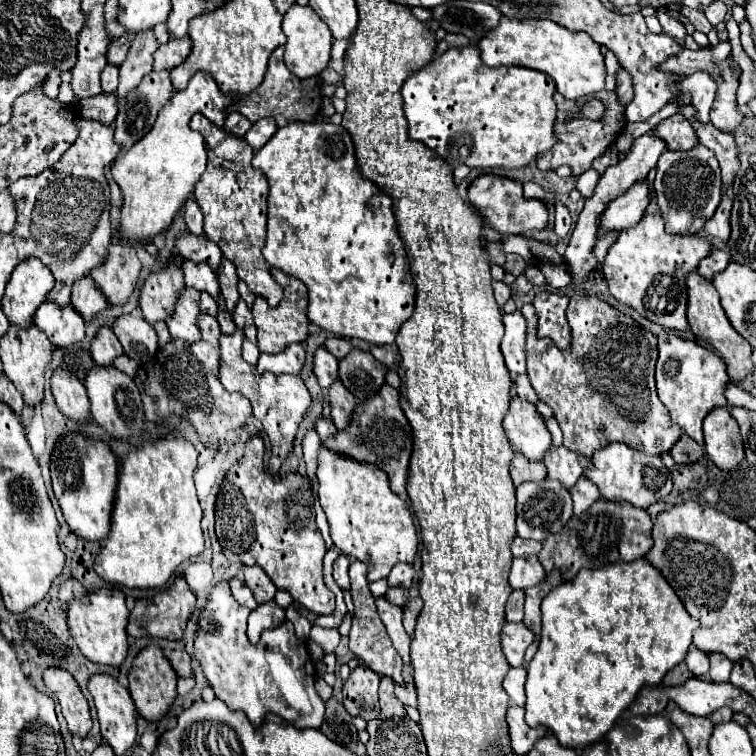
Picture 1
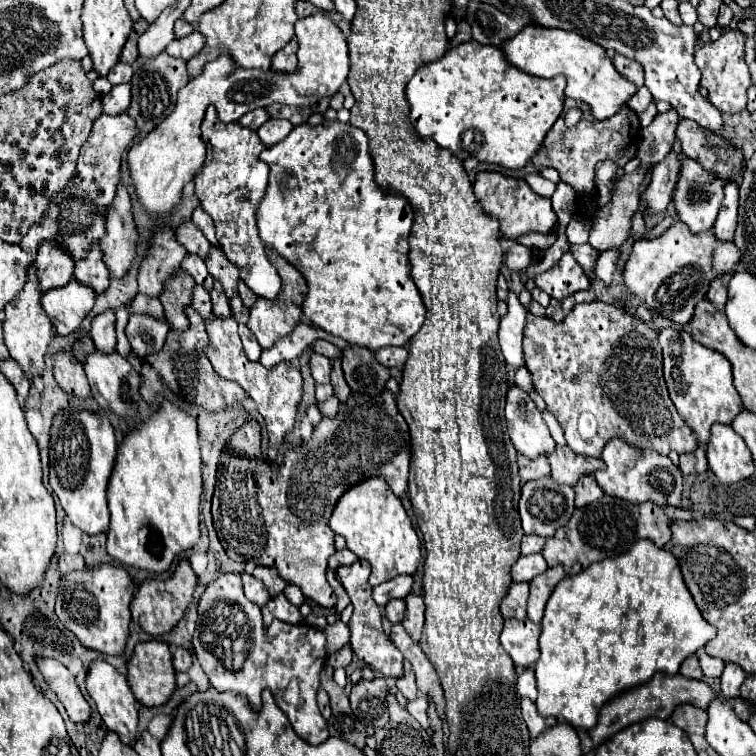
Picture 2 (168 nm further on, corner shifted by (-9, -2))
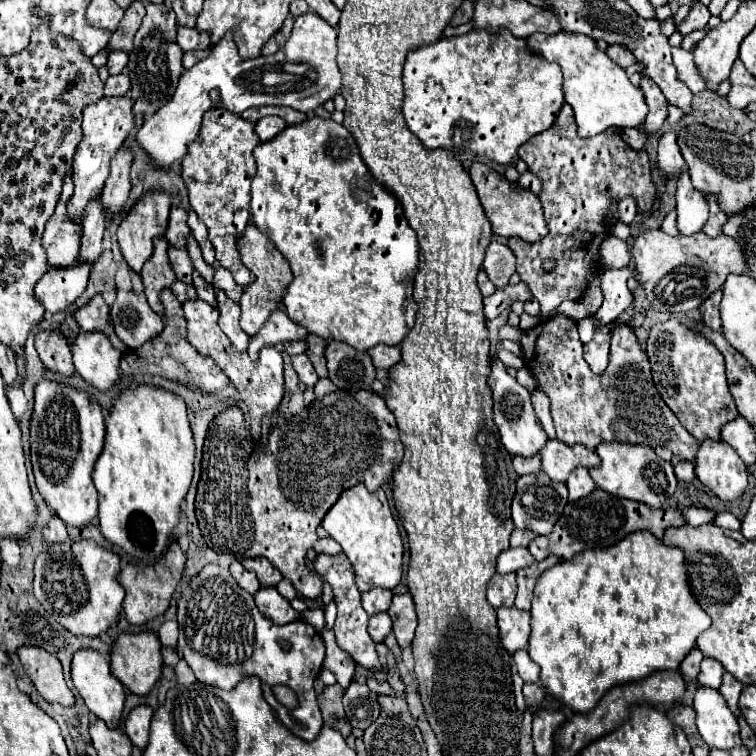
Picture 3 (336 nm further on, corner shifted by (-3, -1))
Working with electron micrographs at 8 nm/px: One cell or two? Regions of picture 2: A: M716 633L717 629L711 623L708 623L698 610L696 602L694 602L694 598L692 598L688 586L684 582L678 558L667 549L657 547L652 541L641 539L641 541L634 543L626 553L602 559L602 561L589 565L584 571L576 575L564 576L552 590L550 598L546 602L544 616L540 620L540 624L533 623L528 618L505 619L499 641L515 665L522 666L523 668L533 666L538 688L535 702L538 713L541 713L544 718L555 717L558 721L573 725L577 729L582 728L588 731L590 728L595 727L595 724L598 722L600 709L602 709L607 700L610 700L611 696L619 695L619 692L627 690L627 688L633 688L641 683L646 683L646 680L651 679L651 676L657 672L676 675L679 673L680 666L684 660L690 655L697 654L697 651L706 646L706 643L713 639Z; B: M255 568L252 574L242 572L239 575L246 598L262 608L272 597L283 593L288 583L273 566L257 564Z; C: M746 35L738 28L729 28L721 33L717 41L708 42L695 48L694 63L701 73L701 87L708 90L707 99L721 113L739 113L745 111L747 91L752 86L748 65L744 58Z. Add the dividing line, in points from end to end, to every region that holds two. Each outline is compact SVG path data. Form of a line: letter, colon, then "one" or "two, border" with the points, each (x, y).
A: two, border (540, 623), (538, 657), (535, 660), (534, 666)
B: two, border (250, 574), (265, 586), (271, 597)
C: one

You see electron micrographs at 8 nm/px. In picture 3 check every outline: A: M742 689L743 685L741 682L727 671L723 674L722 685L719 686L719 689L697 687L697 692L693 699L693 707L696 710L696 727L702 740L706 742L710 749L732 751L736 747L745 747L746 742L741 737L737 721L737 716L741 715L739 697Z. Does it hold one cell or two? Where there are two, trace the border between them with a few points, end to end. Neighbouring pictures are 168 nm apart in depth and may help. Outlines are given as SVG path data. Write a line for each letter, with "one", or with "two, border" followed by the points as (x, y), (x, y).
A: two, border (719, 689), (718, 691), (727, 707), (736, 716)

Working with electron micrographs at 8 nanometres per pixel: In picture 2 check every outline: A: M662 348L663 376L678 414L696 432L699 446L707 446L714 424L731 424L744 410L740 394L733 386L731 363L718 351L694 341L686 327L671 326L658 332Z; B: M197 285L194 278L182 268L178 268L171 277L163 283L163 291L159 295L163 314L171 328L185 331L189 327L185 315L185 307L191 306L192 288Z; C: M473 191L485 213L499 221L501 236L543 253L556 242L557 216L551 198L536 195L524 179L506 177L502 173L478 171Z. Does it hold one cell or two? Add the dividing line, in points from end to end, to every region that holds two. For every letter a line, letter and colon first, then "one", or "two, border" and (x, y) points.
A: one
B: one
C: two, border (555, 228), (545, 233), (529, 232), (521, 234), (516, 239)

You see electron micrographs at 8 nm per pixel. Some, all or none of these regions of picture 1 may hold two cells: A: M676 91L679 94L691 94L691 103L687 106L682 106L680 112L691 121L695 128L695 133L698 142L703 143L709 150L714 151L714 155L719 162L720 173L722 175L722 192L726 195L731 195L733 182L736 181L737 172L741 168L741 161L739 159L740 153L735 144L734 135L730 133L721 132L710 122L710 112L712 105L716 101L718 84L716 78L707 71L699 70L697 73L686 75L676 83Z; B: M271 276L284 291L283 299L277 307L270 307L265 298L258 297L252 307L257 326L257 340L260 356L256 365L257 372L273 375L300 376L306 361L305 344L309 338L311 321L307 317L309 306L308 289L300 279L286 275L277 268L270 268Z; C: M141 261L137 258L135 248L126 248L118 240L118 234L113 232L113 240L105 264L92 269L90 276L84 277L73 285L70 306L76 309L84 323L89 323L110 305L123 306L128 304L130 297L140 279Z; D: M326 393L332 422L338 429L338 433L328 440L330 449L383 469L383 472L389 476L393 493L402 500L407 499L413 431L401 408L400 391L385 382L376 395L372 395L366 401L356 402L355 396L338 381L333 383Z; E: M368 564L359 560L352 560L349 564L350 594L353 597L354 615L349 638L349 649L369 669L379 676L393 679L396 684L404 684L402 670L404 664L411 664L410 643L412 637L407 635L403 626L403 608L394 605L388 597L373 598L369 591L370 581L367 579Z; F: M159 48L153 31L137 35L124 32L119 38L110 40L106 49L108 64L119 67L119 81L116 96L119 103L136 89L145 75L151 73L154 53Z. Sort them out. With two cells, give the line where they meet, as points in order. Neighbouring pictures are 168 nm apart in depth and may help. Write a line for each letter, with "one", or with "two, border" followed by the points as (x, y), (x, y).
A: two, border (689, 104), (693, 107), (693, 115), (697, 120), (702, 124), (710, 122)
B: two, border (304, 345), (300, 342), (294, 342), (274, 354), (260, 353)
C: two, border (90, 276), (93, 284), (110, 304)
D: two, border (358, 402), (354, 406), (350, 423), (338, 431)
E: two, border (374, 599), (374, 605), (392, 646), (404, 663)
F: two, border (134, 36), (126, 56), (118, 66)

